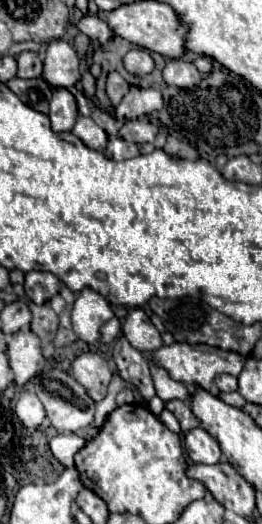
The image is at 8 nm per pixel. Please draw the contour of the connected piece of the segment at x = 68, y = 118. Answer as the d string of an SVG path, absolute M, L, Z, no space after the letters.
M65 88L55 90L53 100L51 100L49 118L51 118L53 132L67 132L73 128L77 120L77 102L69 90Z

